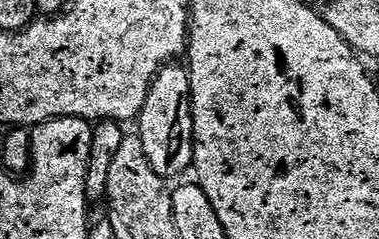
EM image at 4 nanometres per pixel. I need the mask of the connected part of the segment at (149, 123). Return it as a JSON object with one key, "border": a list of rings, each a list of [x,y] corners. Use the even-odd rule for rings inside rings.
{"border":[[[169,63],[160,68],[146,94],[142,113],[137,117],[137,134],[145,155],[159,176],[175,179],[194,162],[195,121],[192,117],[191,77],[186,66]]]}

